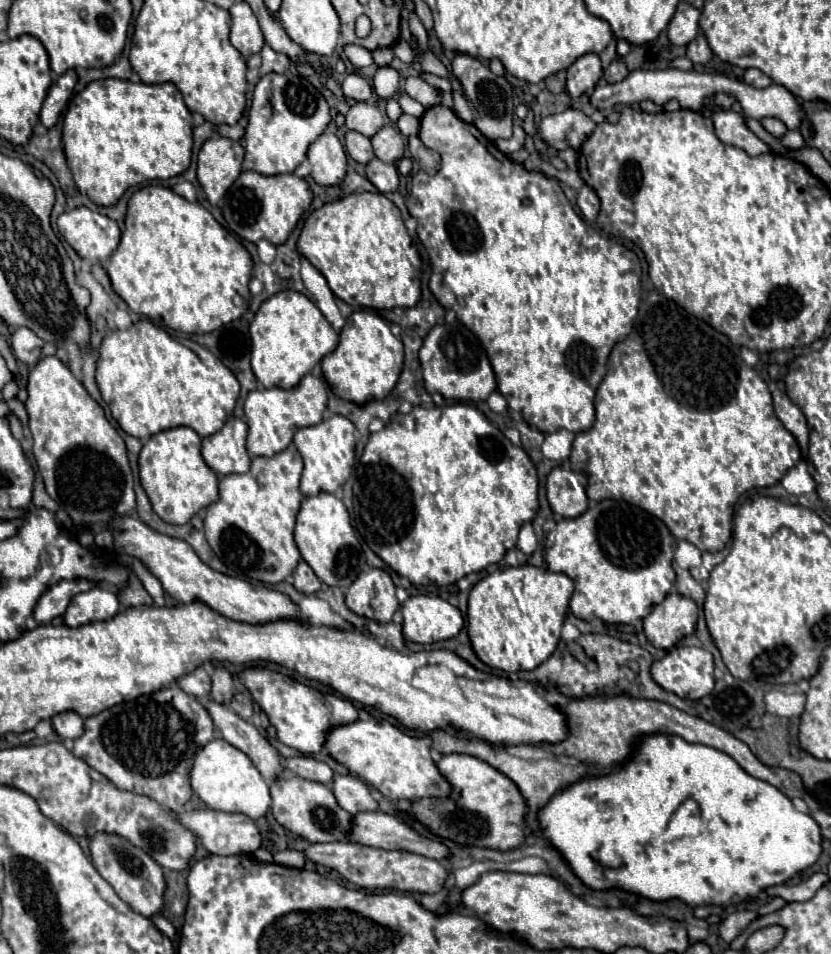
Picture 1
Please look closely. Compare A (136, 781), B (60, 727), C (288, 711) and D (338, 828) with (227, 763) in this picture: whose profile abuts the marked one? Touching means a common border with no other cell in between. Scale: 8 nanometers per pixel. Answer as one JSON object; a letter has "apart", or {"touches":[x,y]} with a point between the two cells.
{"A":{"touches":[193,763]},"B":"apart","C":"apart","D":{"touches":[269,795]}}

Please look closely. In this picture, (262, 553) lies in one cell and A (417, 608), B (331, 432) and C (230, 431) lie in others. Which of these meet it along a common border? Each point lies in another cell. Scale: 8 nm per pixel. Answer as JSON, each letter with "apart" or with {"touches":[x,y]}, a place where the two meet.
{"A":"apart","B":{"touches":[302,467]},"C":{"touches":[239,473]}}

